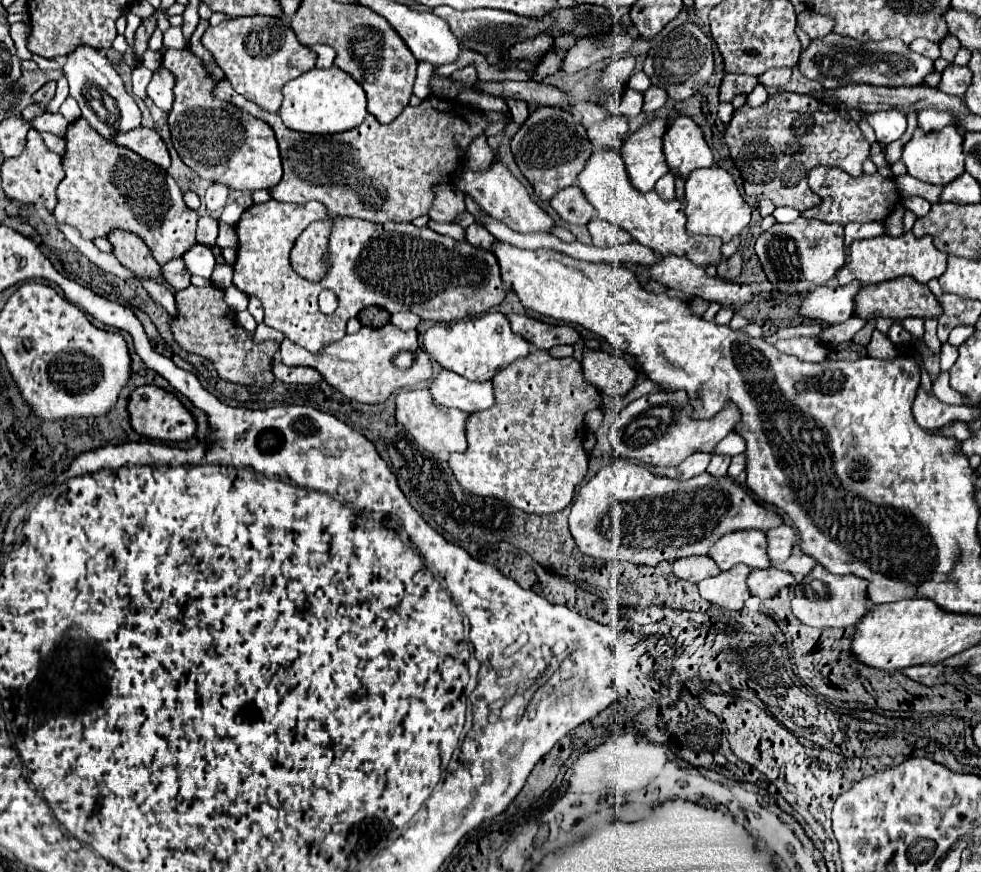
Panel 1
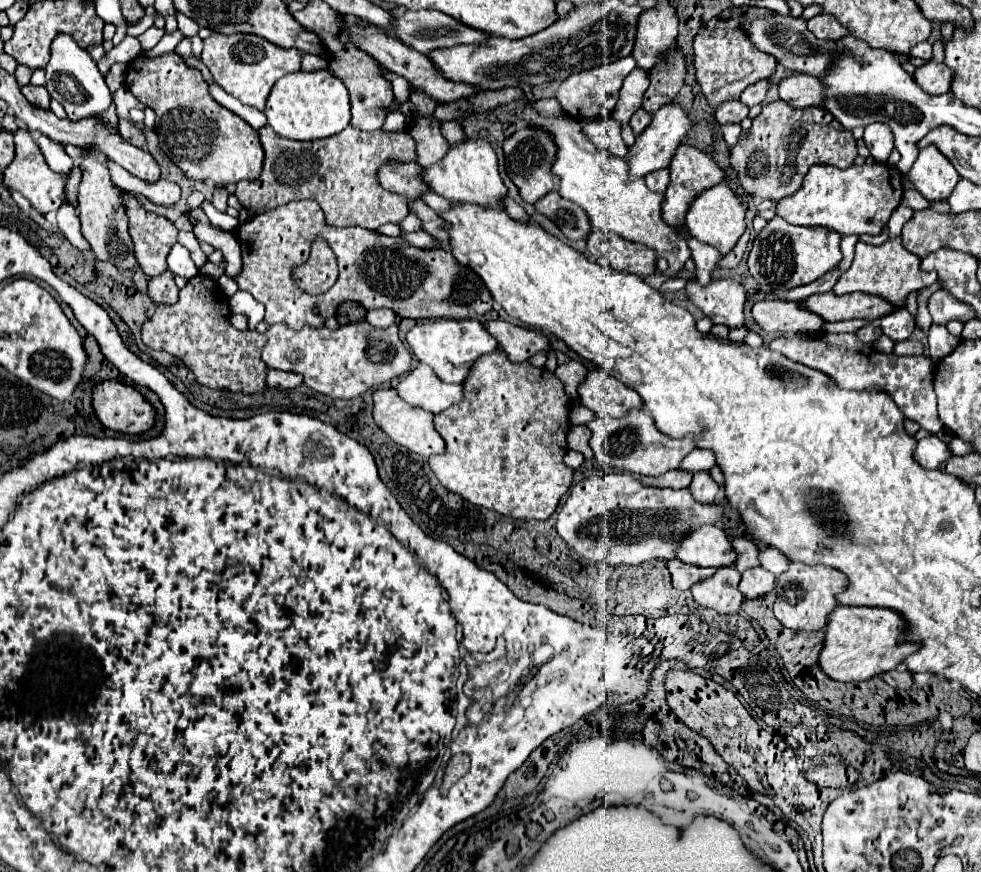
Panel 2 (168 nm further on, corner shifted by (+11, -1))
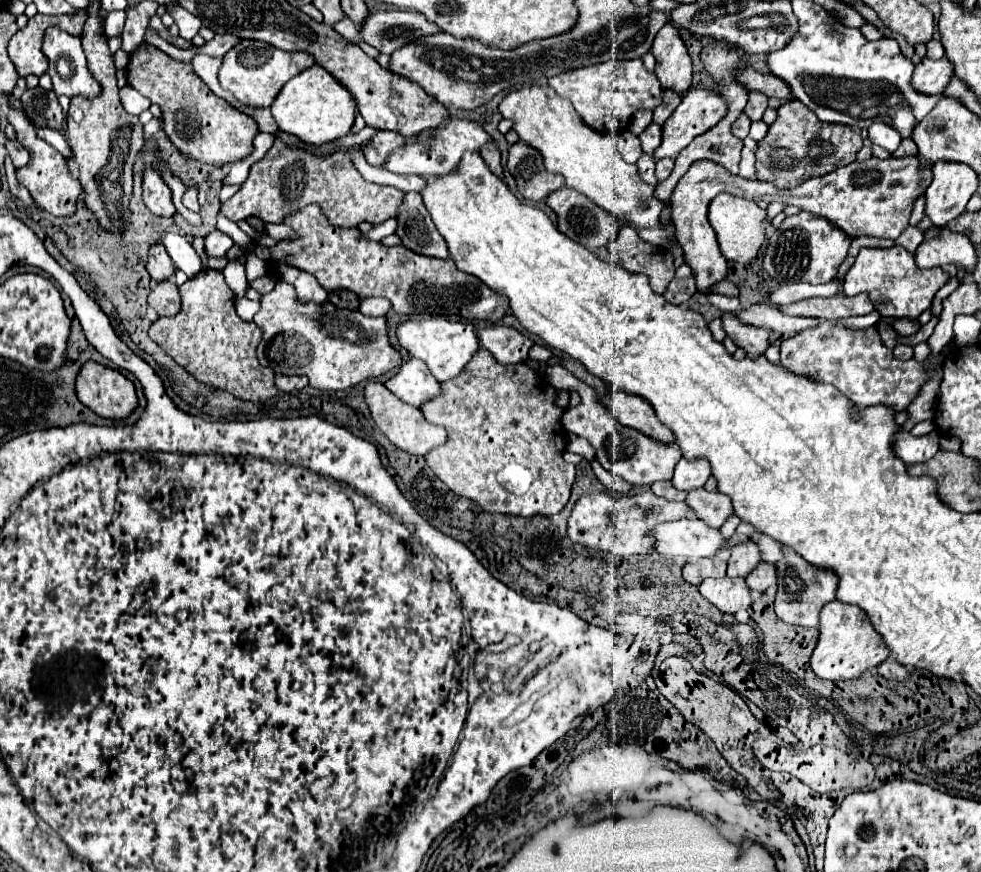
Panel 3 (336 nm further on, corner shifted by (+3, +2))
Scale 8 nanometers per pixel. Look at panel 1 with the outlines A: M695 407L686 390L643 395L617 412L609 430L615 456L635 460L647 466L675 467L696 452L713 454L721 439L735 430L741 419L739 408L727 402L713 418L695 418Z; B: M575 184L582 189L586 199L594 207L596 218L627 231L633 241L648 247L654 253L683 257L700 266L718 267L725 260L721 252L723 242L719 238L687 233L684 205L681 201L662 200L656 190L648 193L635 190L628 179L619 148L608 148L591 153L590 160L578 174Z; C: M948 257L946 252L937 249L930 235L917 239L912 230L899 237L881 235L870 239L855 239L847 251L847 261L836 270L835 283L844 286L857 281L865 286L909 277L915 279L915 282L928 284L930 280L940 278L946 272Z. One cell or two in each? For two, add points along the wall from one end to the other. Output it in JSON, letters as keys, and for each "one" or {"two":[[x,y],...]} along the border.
{"A":"one","B":"one","C":"one"}

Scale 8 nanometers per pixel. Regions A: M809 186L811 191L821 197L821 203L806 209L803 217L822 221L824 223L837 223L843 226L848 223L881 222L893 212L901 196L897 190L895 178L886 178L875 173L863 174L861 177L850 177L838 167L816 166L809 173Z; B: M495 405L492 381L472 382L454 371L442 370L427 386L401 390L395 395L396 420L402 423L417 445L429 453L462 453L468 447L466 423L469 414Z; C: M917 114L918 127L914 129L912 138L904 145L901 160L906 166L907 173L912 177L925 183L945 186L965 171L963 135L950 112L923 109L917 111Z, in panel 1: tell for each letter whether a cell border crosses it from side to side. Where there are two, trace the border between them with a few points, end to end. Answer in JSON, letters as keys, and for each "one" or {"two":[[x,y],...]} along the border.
{"A":"one","B":{"two":[[427,385],[430,396],[435,402],[443,406],[465,410],[469,413]]},"C":{"two":[[955,124],[949,124],[940,129],[927,132],[924,132],[918,125]]}}

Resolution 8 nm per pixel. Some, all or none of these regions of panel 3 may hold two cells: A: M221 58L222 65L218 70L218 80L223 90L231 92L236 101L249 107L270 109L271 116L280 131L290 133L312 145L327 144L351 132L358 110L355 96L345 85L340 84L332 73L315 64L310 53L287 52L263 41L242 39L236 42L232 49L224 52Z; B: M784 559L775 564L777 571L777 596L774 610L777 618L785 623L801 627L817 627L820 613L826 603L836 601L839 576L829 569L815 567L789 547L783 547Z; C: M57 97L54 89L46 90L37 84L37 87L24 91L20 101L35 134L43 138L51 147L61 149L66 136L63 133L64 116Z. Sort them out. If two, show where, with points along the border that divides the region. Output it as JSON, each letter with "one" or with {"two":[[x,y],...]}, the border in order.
{"A":{"two":[[314,64],[292,77],[278,91],[271,104],[267,107]]},"B":"one","C":{"two":[[30,121],[33,120],[37,124],[62,131]]}}

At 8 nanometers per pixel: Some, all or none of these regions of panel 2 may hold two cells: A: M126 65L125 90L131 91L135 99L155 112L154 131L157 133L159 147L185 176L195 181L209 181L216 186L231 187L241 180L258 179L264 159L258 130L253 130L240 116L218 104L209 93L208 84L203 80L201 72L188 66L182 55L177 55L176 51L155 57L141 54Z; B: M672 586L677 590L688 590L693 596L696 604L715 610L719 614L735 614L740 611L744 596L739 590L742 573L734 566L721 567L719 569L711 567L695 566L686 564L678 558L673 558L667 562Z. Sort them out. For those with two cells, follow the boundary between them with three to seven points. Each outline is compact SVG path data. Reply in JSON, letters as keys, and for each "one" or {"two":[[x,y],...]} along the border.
{"A":"one","B":{"two":[[717,571],[698,581],[690,590]]}}

